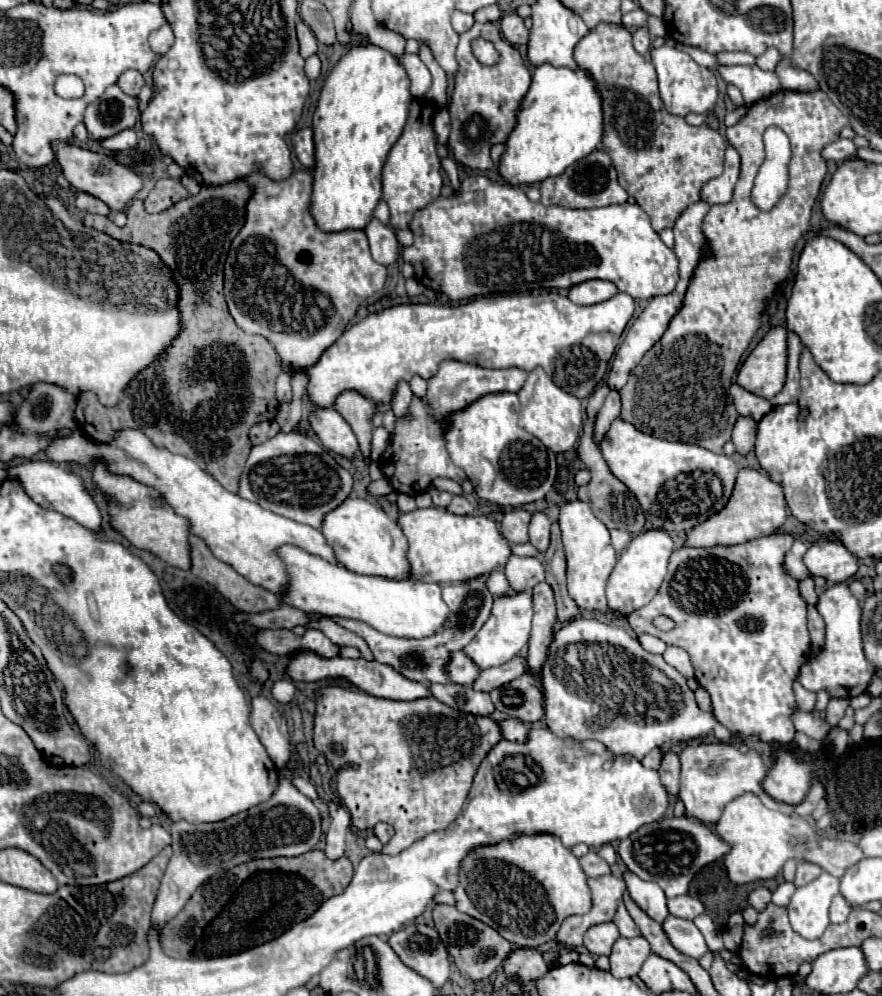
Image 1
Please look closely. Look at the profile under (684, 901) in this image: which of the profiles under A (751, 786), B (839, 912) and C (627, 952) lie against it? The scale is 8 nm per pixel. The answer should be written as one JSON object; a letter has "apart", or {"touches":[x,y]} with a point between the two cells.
{"A":"apart","B":"apart","C":"apart"}

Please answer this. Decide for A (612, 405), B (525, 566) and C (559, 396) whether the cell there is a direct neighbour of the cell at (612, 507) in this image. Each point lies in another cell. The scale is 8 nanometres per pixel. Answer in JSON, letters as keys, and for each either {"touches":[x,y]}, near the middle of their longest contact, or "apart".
{"A":{"touches":[594,420]},"B":"apart","C":{"touches":[582,424]}}

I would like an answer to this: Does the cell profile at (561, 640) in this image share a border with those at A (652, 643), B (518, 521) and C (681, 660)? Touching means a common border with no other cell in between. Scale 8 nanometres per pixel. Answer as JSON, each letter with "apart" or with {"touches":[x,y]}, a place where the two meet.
{"A":{"touches":[645,648]},"B":"apart","C":{"touches":[674,667]}}

